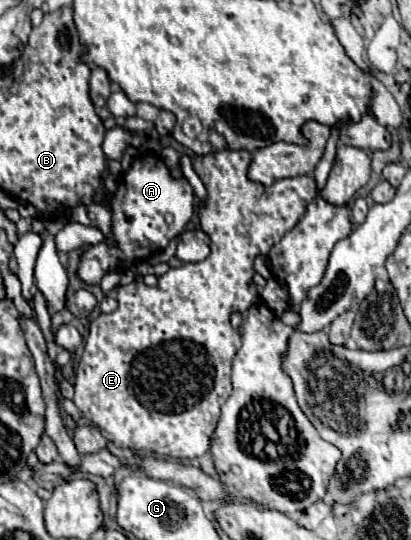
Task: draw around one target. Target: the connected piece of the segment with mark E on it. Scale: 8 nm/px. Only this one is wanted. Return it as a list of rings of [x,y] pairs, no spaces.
[[[219,150],[219,152],[211,152],[207,156],[197,156],[193,162],[193,170],[199,174],[199,178],[203,180],[207,194],[209,194],[209,202],[199,206],[199,218],[201,218],[201,230],[205,234],[209,234],[211,238],[211,254],[197,264],[183,264],[179,268],[171,268],[167,274],[163,274],[157,282],[157,286],[145,286],[143,282],[131,282],[127,286],[119,286],[117,288],[117,310],[111,314],[101,314],[97,320],[91,322],[89,328],[89,336],[85,340],[85,350],[77,368],[77,380],[75,380],[75,396],[73,402],[75,406],[83,412],[83,416],[87,420],[91,420],[91,424],[95,424],[97,428],[105,430],[109,434],[109,438],[113,440],[115,446],[123,448],[123,450],[137,450],[137,452],[155,452],[159,456],[171,456],[171,458],[199,458],[209,450],[209,436],[215,430],[215,424],[219,420],[221,414],[221,406],[223,402],[231,396],[231,360],[235,356],[235,352],[241,348],[241,334],[239,330],[235,330],[229,322],[233,312],[245,312],[253,300],[257,298],[257,286],[253,284],[253,260],[259,254],[269,254],[269,248],[273,244],[277,244],[277,240],[281,240],[281,236],[285,236],[285,232],[289,232],[297,220],[303,216],[305,206],[309,204],[309,200],[313,200],[317,196],[317,186],[315,180],[309,176],[297,176],[297,178],[287,178],[287,180],[275,180],[271,186],[263,186],[257,182],[251,182],[247,178],[247,168],[251,162],[251,154],[241,150],[241,152],[233,152],[233,150]]]

